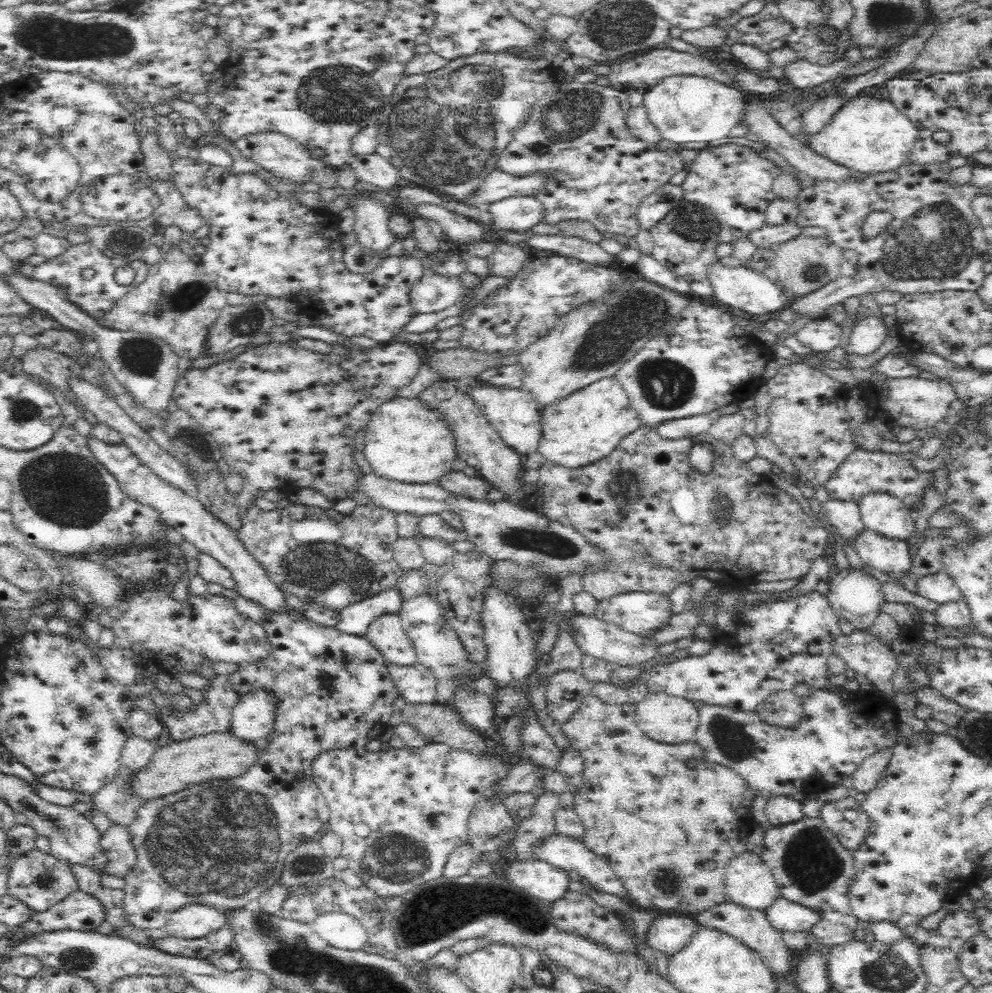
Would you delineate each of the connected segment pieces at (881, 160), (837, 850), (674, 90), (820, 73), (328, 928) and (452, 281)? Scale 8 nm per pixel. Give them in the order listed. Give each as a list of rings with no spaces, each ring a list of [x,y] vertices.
[[[881,95],[858,96],[837,110],[820,132],[798,137],[814,152],[832,160],[835,164],[870,175],[898,171],[902,165],[907,164],[908,156],[918,138],[918,129],[904,113],[900,113]]]
[[[802,817],[802,820],[795,823],[780,826],[769,825],[764,830],[765,836],[760,858],[770,867],[780,896],[820,913],[820,922],[817,922],[808,934],[810,939],[829,947],[840,946],[840,944],[854,940],[859,918],[852,912],[848,896],[850,886],[856,876],[853,851],[848,850],[836,838],[821,817]]]
[[[669,76],[645,93],[643,105],[660,137],[676,144],[712,142],[726,138],[741,120],[745,92],[703,76]]]
[[[845,58],[834,60],[826,66],[798,59],[796,62],[787,64],[783,68],[783,73],[785,74],[785,82],[789,82],[797,89],[803,89],[809,86],[818,87],[828,80],[840,77],[844,74],[844,70],[850,67],[852,67],[851,64],[848,64]]]
[[[345,912],[321,914],[311,926],[320,938],[334,948],[354,952],[366,947],[367,931],[359,920]]]
[[[425,273],[410,289],[410,305],[416,313],[439,312],[462,300],[469,291],[456,276]]]

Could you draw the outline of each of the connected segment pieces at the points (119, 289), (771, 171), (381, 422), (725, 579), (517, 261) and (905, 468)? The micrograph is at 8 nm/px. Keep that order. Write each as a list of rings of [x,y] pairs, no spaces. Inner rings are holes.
[[[90,243],[71,245],[63,254],[47,259],[42,264],[31,265],[29,262],[13,262],[12,270],[26,278],[47,282],[58,287],[66,293],[68,301],[73,303],[80,311],[94,319],[104,317],[120,300],[138,284],[147,278],[149,265],[142,259],[134,259],[129,264],[135,270],[135,276],[131,284],[120,285],[114,280],[116,266],[112,264],[112,256],[105,255]]]
[[[734,143],[700,149],[689,169],[688,176],[681,185],[684,200],[649,231],[654,242],[651,254],[662,266],[689,282],[690,294],[713,296],[712,285],[708,280],[708,268],[714,262],[719,262],[716,247],[722,243],[731,244],[740,238],[749,237],[752,232],[766,225],[766,210],[777,198],[773,192],[773,183],[783,174],[783,170],[768,158],[758,155],[750,146]]]
[[[394,397],[382,403],[365,426],[363,454],[372,472],[408,484],[434,483],[448,473],[457,458],[456,443],[442,418],[436,418],[436,412],[417,398]]]
[[[641,425],[640,428],[627,434],[612,454],[596,462],[584,465],[580,468],[566,468],[559,464],[546,461],[539,467],[539,479],[536,489],[542,492],[542,511],[550,520],[560,522],[562,525],[568,525],[576,529],[580,535],[586,537],[592,545],[604,551],[610,559],[610,566],[604,566],[602,570],[586,570],[581,580],[583,590],[589,592],[596,600],[604,600],[611,596],[630,591],[655,592],[662,596],[670,594],[678,585],[689,582],[693,578],[708,578],[716,585],[726,583],[734,587],[746,587],[749,584],[757,582],[778,582],[778,580],[790,580],[790,578],[803,577],[812,566],[813,562],[824,554],[824,548],[828,546],[829,533],[820,524],[814,523],[814,518],[810,517],[800,507],[800,503],[792,495],[775,485],[775,479],[761,474],[754,474],[748,469],[748,464],[740,461],[734,456],[733,449],[725,442],[711,440],[714,452],[712,460],[712,472],[702,474],[691,467],[689,454],[692,448],[690,442],[692,437],[680,438],[678,440],[666,440],[656,433],[656,429],[648,425]],[[722,497],[730,501],[730,524],[719,524],[717,522],[717,512],[719,511],[719,502]]]
[[[502,243],[495,246],[492,254],[485,259],[490,265],[490,276],[503,276],[512,278],[528,262],[531,253],[519,244]]]
[[[858,450],[848,455],[846,460],[836,468],[836,472],[828,478],[825,487],[829,498],[857,503],[862,496],[870,492],[887,492],[899,498],[909,509],[922,504],[926,486],[934,484],[934,471],[920,472],[910,459],[903,454],[887,454],[884,452],[868,452]]]

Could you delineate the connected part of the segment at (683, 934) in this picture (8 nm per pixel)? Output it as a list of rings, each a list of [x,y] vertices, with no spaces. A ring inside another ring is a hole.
[[[661,914],[652,920],[645,942],[665,955],[676,954],[689,943],[698,928],[694,918]]]

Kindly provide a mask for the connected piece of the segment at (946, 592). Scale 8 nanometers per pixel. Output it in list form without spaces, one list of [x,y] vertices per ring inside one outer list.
[[[944,570],[919,578],[916,582],[916,594],[943,605],[963,598],[960,589]]]

